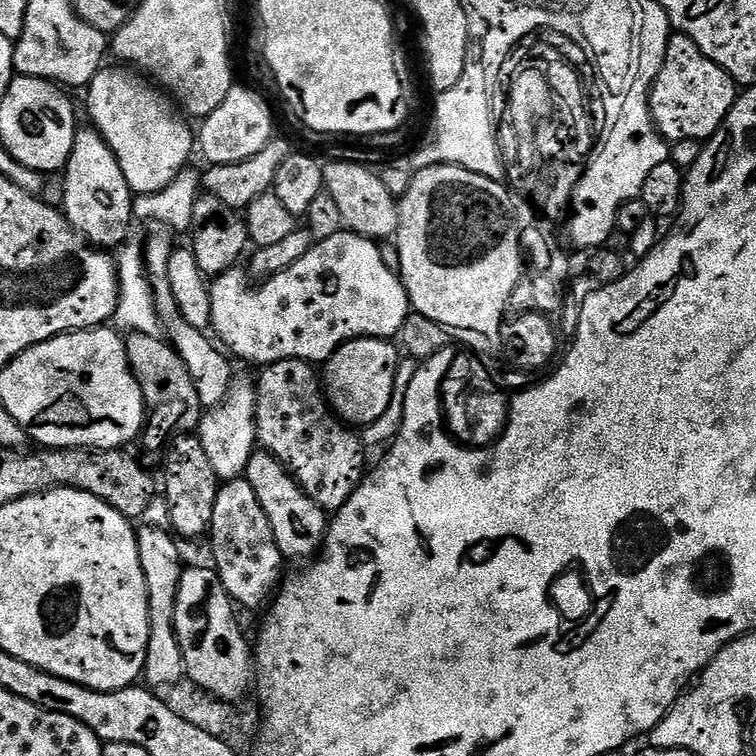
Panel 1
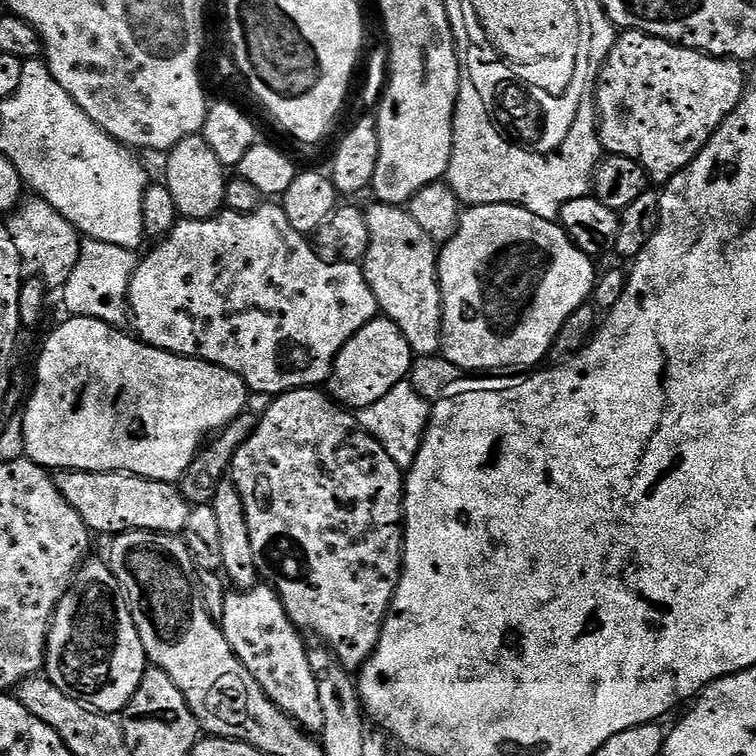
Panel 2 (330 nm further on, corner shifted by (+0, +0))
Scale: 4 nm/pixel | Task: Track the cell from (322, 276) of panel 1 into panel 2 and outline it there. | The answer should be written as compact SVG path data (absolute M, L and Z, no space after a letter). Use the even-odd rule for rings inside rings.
M265 203L250 214L224 210L208 220L181 219L174 226L172 233L163 237L157 243L160 245L148 257L144 256L139 261L136 273L133 274L129 284L127 309L130 313L131 327L136 327L135 335L143 343L149 344L152 348L173 352L175 356L193 356L196 360L205 360L222 366L238 374L238 378L242 378L252 392L265 392L277 397L282 392L292 392L296 388L314 388L323 385L332 375L336 355L340 353L342 346L346 346L346 342L350 342L350 338L354 338L354 334L358 334L362 326L377 319L378 309L374 294L364 277L364 269L359 263L329 262L313 247L305 233L294 230L294 226L290 226L283 207L276 205L275 208L272 204L275 203Z

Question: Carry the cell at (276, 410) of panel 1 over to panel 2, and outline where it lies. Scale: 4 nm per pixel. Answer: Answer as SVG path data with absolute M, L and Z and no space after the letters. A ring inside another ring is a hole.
M319 387L296 388L275 397L273 405L264 416L257 419L250 438L242 442L238 454L234 454L232 459L230 479L242 498L242 506L246 506L246 526L250 526L254 566L258 566L261 577L280 595L286 606L286 614L295 622L296 627L305 633L316 630L328 642L327 649L336 655L341 666L349 670L363 668L378 646L384 620L388 617L388 609L392 607L392 599L400 581L400 571L404 565L404 477L405 473L394 462L394 458L386 454L379 440L375 440L361 426L359 419L351 411L345 410Z

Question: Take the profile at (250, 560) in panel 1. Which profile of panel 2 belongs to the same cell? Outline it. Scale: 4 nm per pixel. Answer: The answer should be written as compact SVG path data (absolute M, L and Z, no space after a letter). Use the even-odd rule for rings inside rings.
M260 582L255 588L229 591L218 623L226 634L226 642L230 642L242 666L254 674L254 682L262 686L270 702L274 702L274 706L281 708L305 732L320 733L322 705L318 699L318 682L308 661L310 648L304 645L301 629L286 614L284 601L275 588Z

